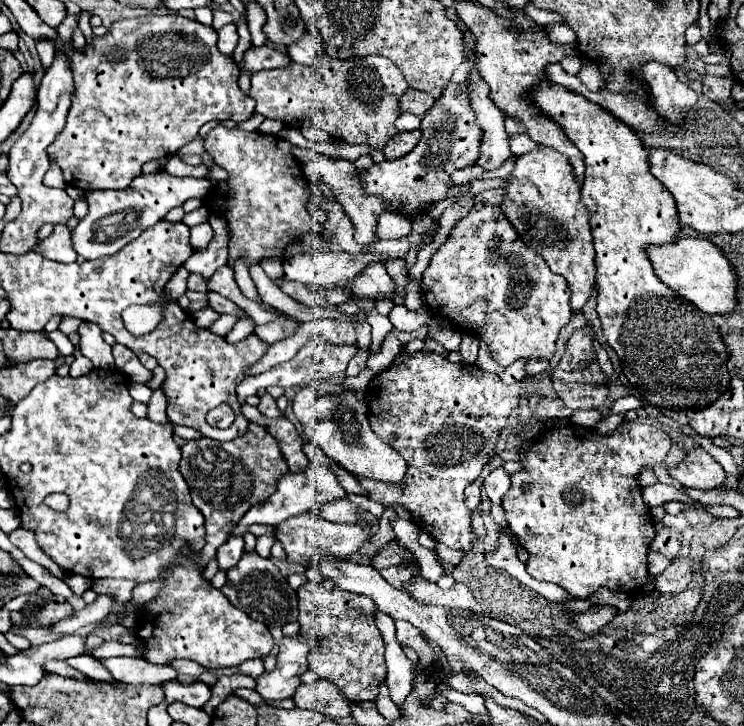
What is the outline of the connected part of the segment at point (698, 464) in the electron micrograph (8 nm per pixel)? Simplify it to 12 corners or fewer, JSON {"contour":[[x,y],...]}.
{"contour":[[700,446],[668,474],[682,486],[712,490],[722,466]]}

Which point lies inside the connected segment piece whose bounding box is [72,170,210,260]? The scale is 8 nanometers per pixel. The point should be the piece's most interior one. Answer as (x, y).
(116, 217)

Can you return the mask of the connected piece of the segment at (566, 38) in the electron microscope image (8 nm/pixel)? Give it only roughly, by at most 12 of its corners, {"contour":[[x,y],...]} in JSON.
{"contour":[[552,24],[548,38],[556,44],[576,42],[568,24]]}

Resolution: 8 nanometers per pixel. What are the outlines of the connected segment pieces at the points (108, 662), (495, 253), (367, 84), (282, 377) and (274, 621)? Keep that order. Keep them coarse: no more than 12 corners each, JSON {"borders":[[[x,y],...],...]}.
{"borders":[[[106,658],[104,666],[124,684],[176,680],[172,666],[142,658]],[[494,204],[456,222],[426,304],[498,364],[550,360],[570,290]],[[388,58],[252,74],[264,118],[382,150],[408,90]],[[312,336],[298,354],[244,378],[238,400],[258,388],[304,388],[342,378],[352,344]],[[246,552],[226,598],[268,628],[298,618],[296,592],[272,560]]]}

